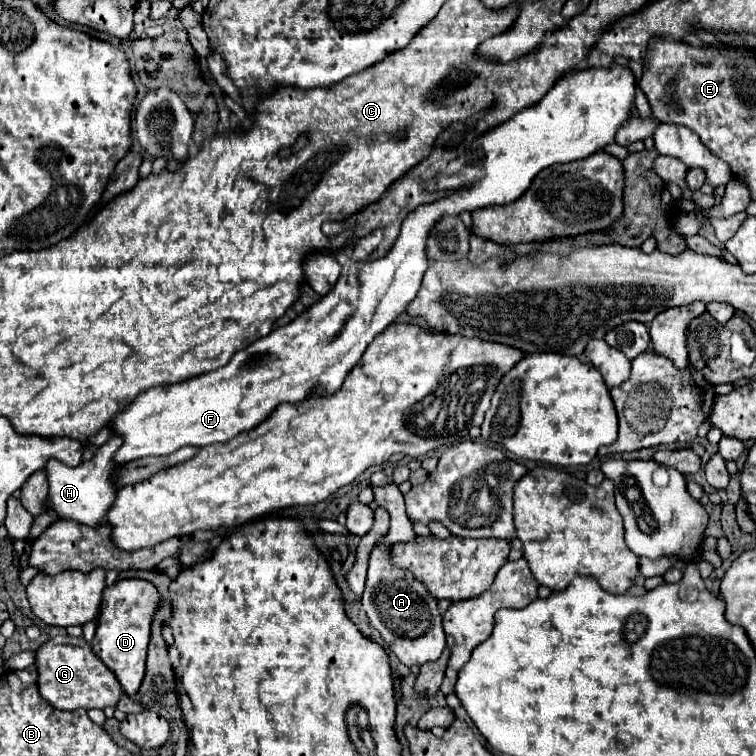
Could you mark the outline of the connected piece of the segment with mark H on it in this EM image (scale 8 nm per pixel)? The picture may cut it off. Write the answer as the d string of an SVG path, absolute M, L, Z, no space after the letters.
M115 434L97 450L97 454L89 462L81 462L75 468L59 464L59 462L47 464L47 478L49 478L47 512L53 512L59 520L73 520L89 528L99 528L107 520L107 514L113 508L115 496L119 492L117 472L121 464L117 464L113 456L121 444L123 444L123 436Z

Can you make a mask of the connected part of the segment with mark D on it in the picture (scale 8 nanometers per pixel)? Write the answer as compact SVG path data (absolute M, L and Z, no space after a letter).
M141 578L117 580L113 586L105 588L101 600L101 614L95 638L91 642L93 652L107 664L107 668L117 676L123 690L129 696L135 696L143 676L145 676L145 656L147 644L151 638L153 616L159 610L161 596L159 590Z

